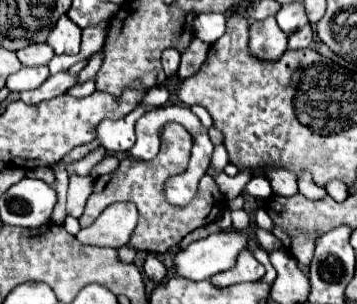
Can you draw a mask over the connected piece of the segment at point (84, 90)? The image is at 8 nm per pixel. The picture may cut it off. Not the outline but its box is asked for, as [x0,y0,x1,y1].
[67,79,95,97]

